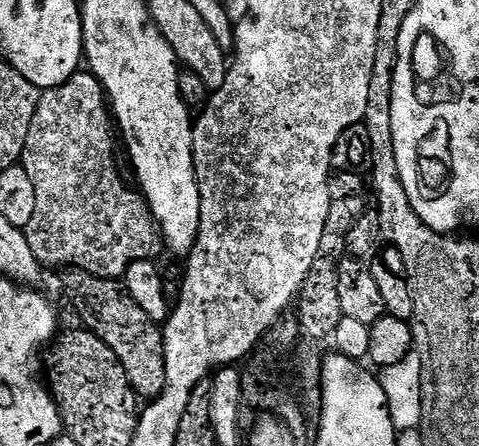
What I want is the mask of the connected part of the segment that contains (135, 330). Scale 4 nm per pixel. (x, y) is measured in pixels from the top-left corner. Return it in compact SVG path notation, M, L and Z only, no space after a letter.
M79 268L69 269L66 276L66 296L70 304L82 315L81 323L96 335L120 358L124 374L128 374L130 389L143 401L157 398L166 385L164 370L164 342L162 328L136 306L119 281L96 278Z

